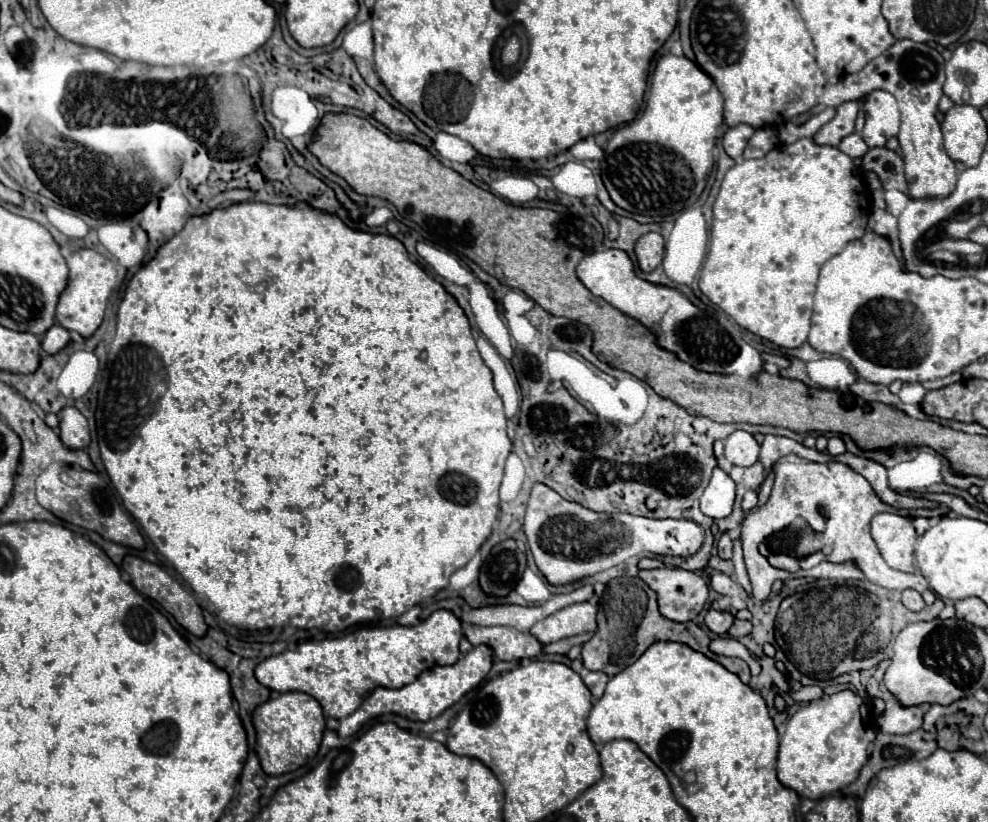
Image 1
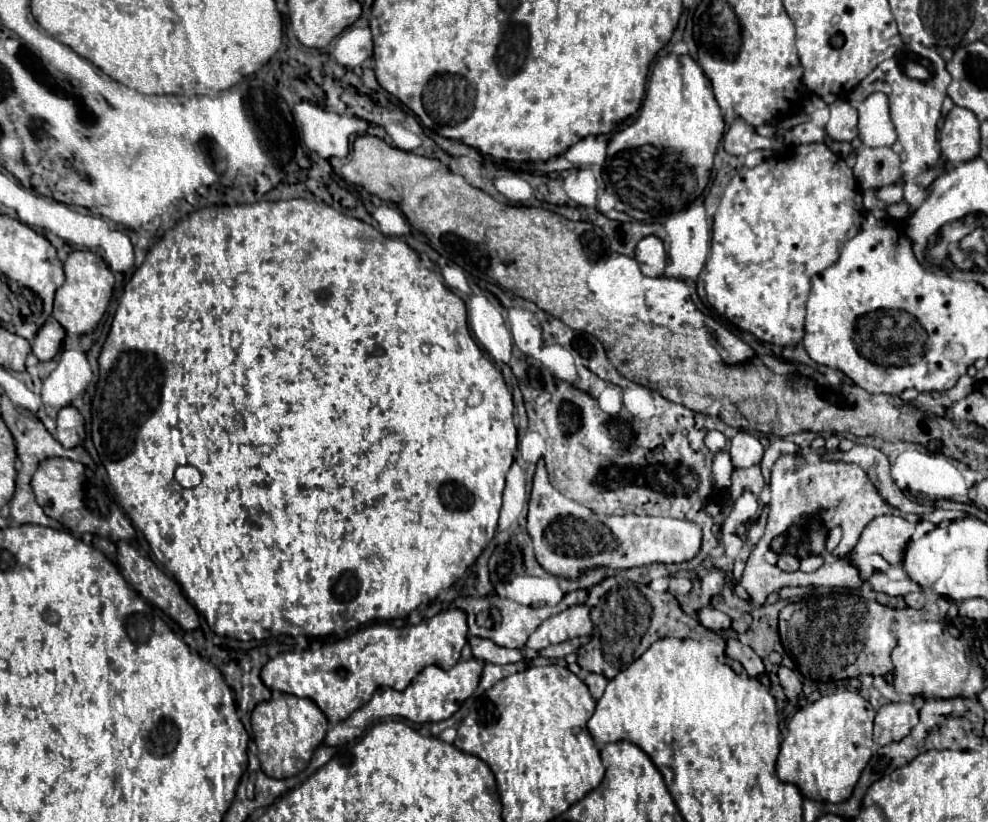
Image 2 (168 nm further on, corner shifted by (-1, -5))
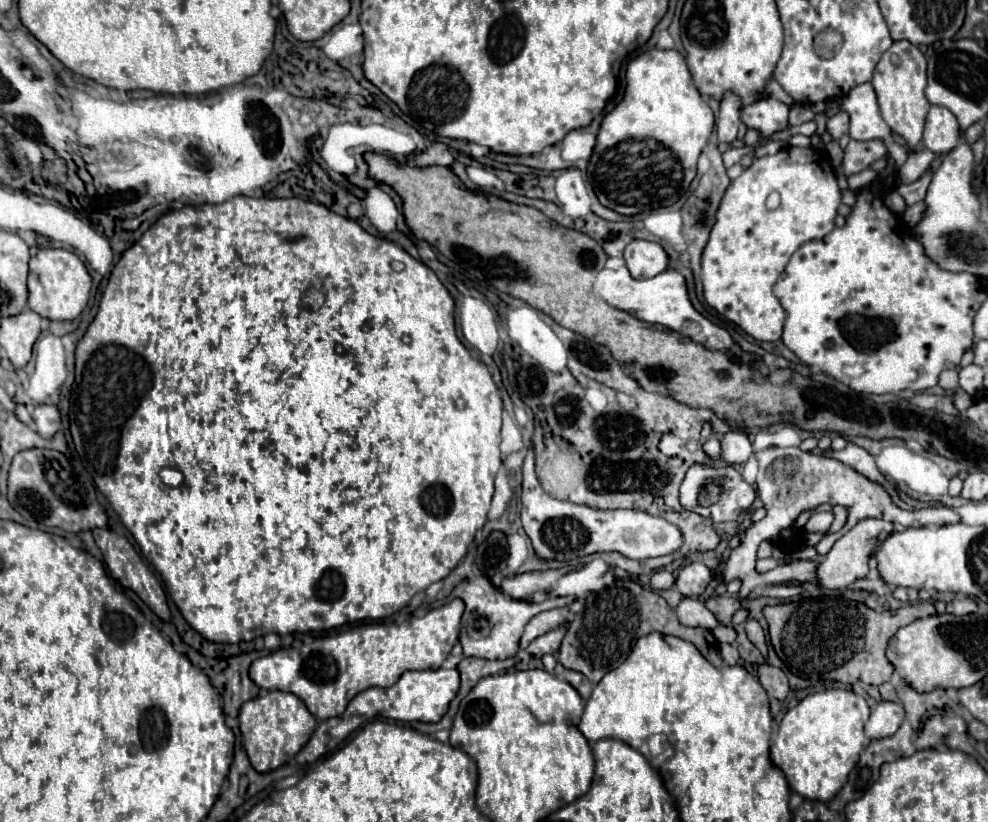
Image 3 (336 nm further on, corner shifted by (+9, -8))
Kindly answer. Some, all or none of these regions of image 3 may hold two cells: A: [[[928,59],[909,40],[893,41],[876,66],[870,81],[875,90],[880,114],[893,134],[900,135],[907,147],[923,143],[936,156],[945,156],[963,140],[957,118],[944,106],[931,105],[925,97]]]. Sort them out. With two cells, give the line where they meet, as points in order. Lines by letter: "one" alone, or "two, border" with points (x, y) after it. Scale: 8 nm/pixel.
A: two, border (931, 105), (924, 119), (921, 136), (922, 142)

